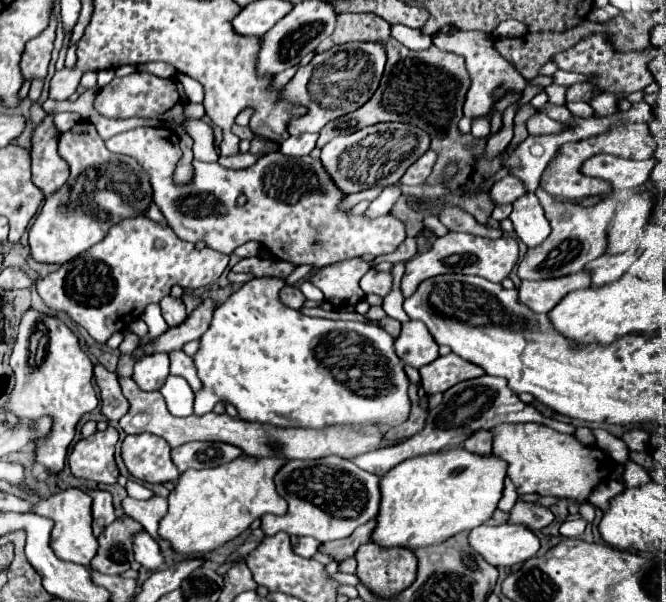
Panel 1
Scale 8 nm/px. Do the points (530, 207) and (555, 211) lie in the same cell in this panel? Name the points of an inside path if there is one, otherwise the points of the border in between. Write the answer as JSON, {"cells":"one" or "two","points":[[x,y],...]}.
{"cells":"two","points":[[529,249],[543,244],[551,232],[550,223],[545,217],[544,207],[540,204],[540,199],[535,193]]}

